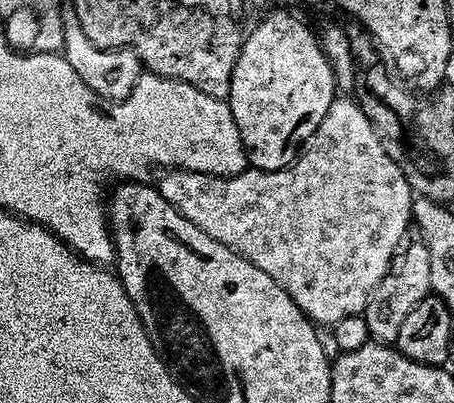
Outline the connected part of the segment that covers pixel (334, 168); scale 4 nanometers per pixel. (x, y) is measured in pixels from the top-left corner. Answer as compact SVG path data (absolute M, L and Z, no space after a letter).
M347 95L336 96L329 111L325 111L325 119L321 119L321 123L317 123L317 131L313 131L310 139L304 142L291 165L287 165L281 170L259 170L248 167L241 173L234 173L231 177L218 178L217 195L207 206L180 206L179 208L181 215L185 215L185 219L189 219L189 223L201 227L201 231L205 231L205 235L217 239L217 243L225 243L225 247L237 251L242 257L249 259L249 263L261 267L261 271L265 271L265 275L272 277L291 296L293 303L297 303L297 307L301 307L301 311L306 317L319 327L339 325L342 321L349 320L350 317L358 318L362 314L372 291L377 287L377 283L381 283L392 257L404 244L403 236L407 233L407 225L409 229L413 221L411 215L413 190L410 183L406 181L405 175L402 174L401 168L397 167L397 163L386 154L379 133L365 115L362 104L358 100L350 101L351 99Z

